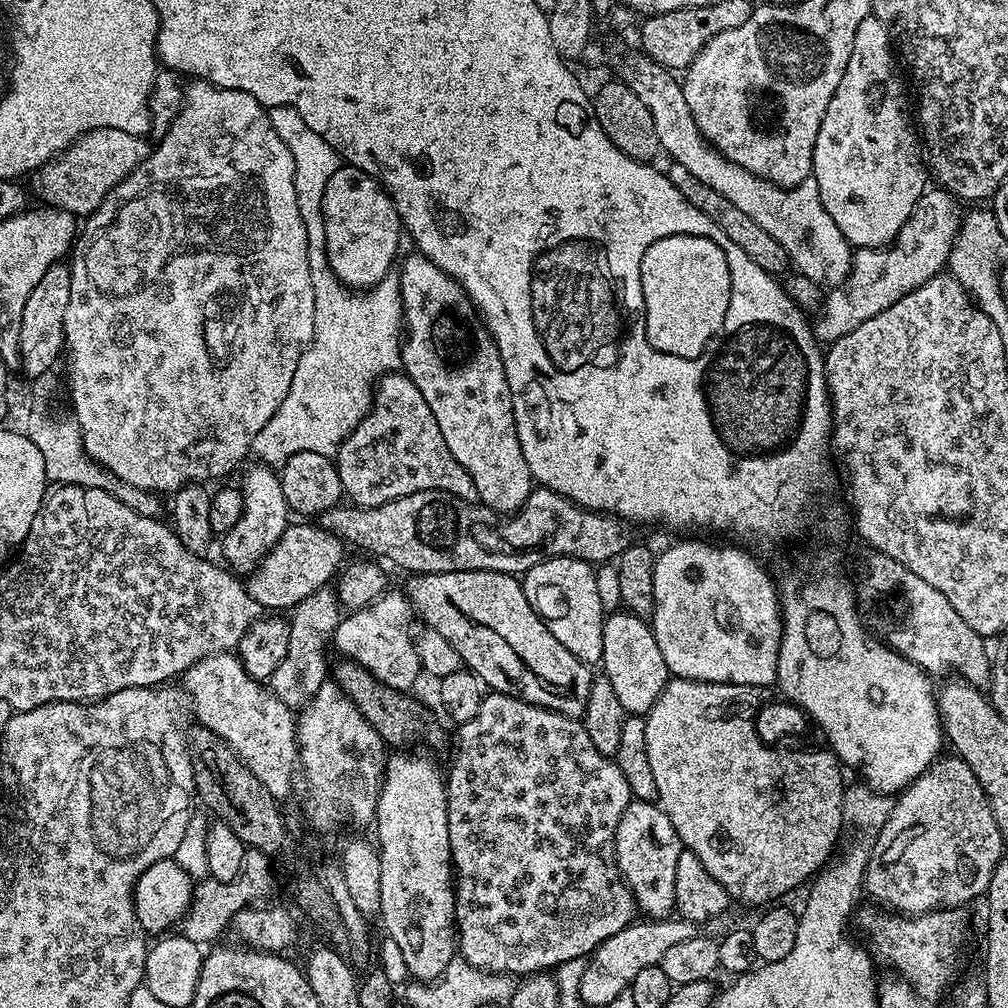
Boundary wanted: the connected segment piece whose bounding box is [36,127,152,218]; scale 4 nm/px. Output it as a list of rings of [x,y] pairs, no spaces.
[[[102,127],[85,132],[68,149],[53,157],[36,174],[36,190],[45,205],[66,209],[78,218],[86,218],[96,212],[106,194],[128,177],[143,162],[151,145],[144,136],[127,134],[126,131]]]

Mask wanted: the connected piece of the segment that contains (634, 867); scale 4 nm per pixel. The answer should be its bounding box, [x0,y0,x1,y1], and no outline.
[616,799,682,918]

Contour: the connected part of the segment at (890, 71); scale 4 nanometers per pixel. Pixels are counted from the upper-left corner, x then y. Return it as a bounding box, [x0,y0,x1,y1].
[812,15,926,246]

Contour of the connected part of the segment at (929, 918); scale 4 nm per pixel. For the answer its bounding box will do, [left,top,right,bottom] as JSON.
[854,906,968,1002]

